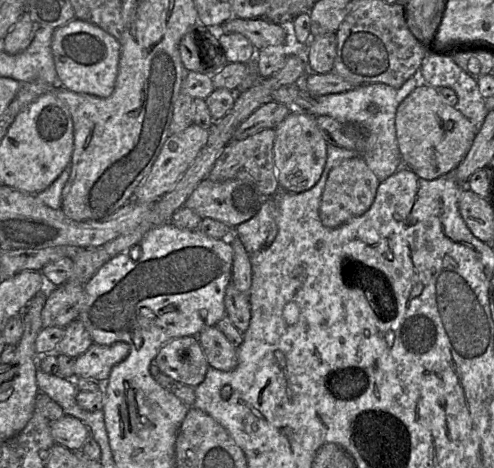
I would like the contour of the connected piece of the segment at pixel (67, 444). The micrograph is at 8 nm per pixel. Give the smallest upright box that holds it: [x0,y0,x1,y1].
[49,415,90,452]

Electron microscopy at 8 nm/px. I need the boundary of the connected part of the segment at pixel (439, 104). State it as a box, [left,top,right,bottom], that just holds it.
[395,82,476,180]

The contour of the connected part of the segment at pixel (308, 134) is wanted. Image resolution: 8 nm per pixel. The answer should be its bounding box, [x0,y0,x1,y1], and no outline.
[273,111,327,193]

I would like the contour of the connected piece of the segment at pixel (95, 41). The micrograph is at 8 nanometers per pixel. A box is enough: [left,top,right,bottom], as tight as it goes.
[51,18,121,98]

